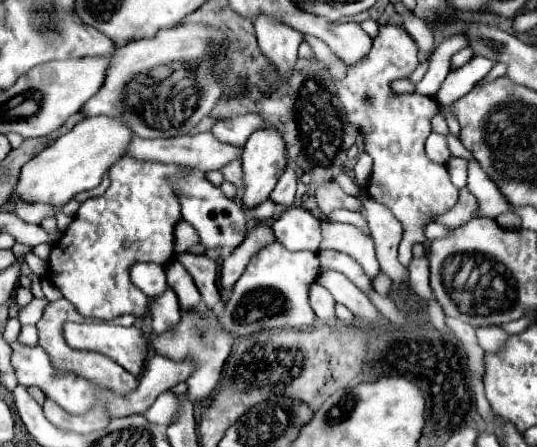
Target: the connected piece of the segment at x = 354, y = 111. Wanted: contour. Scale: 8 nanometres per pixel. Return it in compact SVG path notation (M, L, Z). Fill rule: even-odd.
M381 24L377 36L373 38L373 46L369 54L355 62L347 64L345 76L343 78L333 78L333 84L337 88L337 98L341 100L347 120L359 128L365 144L365 152L373 158L373 176L369 180L369 196L375 198L377 202L383 202L385 206L391 208L395 218L403 224L403 240L399 244L399 262L407 266L411 262L411 248L415 242L425 242L425 226L435 222L439 216L449 212L459 198L459 190L451 184L447 168L443 164L435 164L425 156L425 140L431 134L431 118L439 114L439 102L433 100L431 96L421 96L421 94L395 94L391 90L391 82L397 78L407 78L419 64L417 58L417 44L415 40L401 28L401 26L389 26Z

